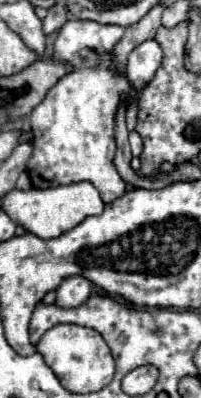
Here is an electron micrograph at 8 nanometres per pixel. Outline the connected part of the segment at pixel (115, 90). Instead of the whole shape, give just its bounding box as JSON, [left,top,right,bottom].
[27,20,133,202]

